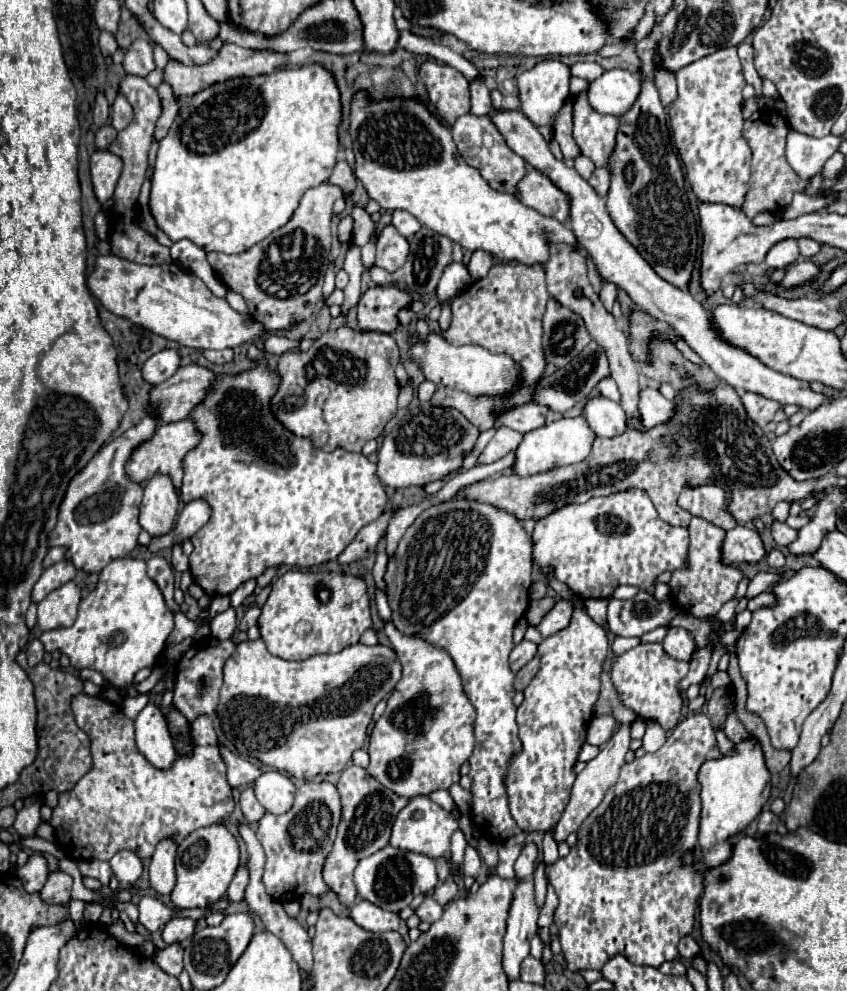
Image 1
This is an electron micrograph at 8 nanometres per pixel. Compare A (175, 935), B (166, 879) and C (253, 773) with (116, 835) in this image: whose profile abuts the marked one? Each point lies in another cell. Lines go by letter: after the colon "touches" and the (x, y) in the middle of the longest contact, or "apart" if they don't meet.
A: apart
B: touches (160, 840)
C: touches (226, 767)

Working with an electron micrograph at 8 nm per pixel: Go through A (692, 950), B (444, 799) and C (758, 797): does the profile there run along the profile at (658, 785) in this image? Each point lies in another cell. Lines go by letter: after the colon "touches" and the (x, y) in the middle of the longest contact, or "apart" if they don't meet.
A: touches (678, 944)
B: apart
C: touches (699, 794)

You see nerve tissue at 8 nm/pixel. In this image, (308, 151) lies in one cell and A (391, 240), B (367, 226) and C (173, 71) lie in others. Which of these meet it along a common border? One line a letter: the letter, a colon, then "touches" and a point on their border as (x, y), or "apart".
A: apart
B: apart
C: touches (231, 79)

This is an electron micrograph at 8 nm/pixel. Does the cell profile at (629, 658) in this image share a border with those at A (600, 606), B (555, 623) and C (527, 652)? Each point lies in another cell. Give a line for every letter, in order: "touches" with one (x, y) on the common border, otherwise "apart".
A: apart
B: apart
C: apart

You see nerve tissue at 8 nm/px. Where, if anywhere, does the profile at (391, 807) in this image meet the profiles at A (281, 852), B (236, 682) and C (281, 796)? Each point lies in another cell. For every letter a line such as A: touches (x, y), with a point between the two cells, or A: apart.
A: touches (334, 838)
B: touches (344, 768)
C: apart

